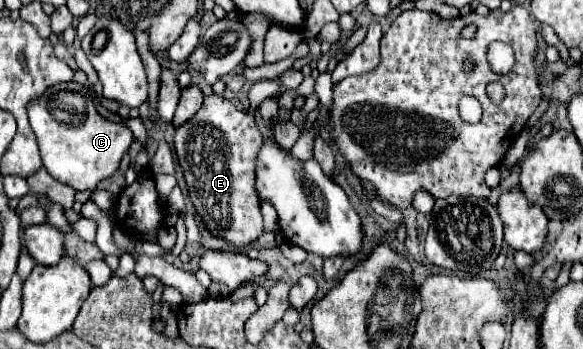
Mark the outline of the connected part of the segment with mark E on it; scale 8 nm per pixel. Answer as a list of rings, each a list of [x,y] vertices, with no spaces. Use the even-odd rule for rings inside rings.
[[[211,93],[197,115],[175,131],[175,151],[197,213],[213,235],[231,241],[235,247],[249,245],[263,233],[261,197],[255,189],[255,167],[263,137],[251,113],[237,111],[229,99]]]

